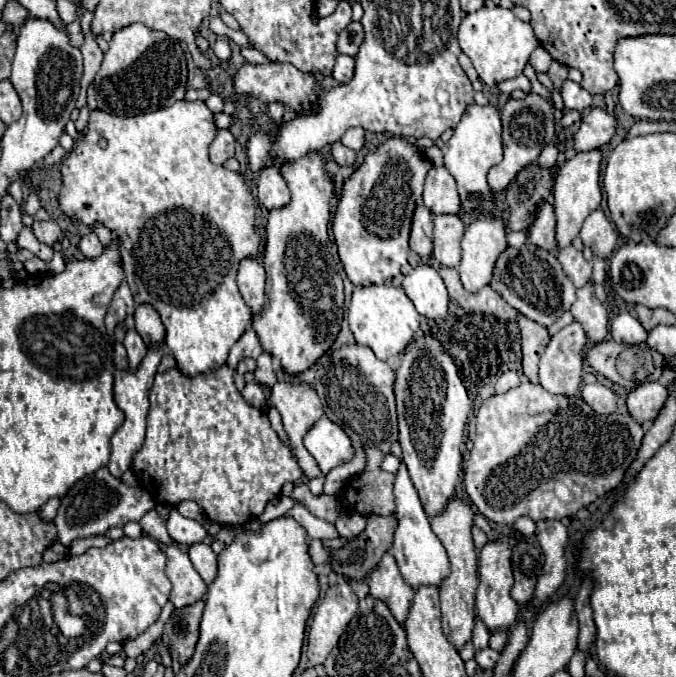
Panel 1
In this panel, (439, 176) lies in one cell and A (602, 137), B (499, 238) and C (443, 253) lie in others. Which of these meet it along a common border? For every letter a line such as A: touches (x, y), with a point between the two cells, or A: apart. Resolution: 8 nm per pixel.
A: apart
B: apart
C: touches (445, 214)

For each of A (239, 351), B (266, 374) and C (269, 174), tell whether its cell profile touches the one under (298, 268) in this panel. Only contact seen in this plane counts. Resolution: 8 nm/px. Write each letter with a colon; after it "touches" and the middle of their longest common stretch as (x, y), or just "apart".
A: touches (257, 338)
B: touches (268, 353)
C: touches (287, 188)

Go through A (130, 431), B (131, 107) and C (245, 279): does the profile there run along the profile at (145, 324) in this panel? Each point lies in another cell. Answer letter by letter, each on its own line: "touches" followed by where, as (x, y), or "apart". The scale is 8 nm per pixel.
A: touches (157, 342)
B: apart
C: apart

